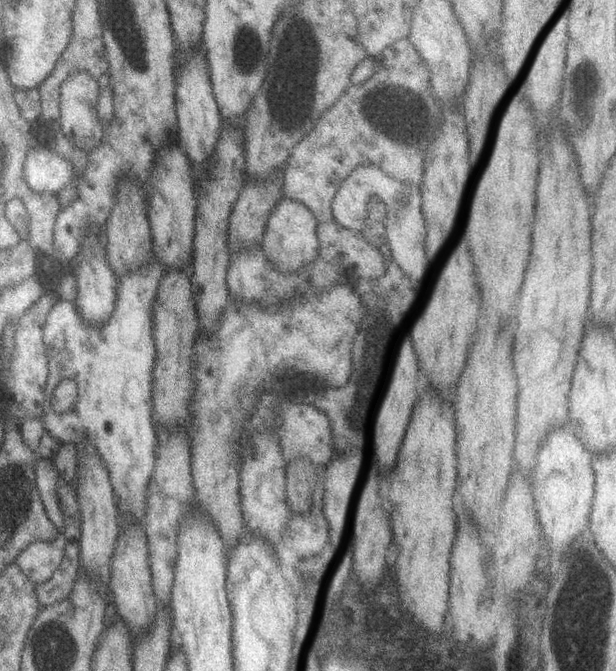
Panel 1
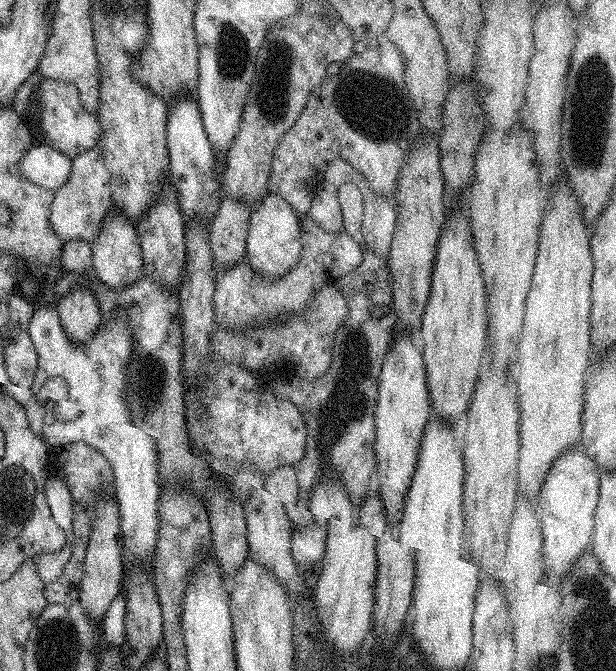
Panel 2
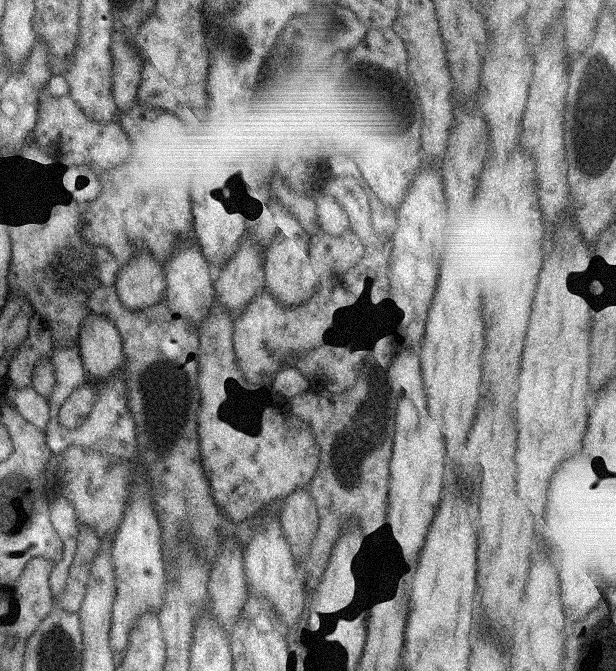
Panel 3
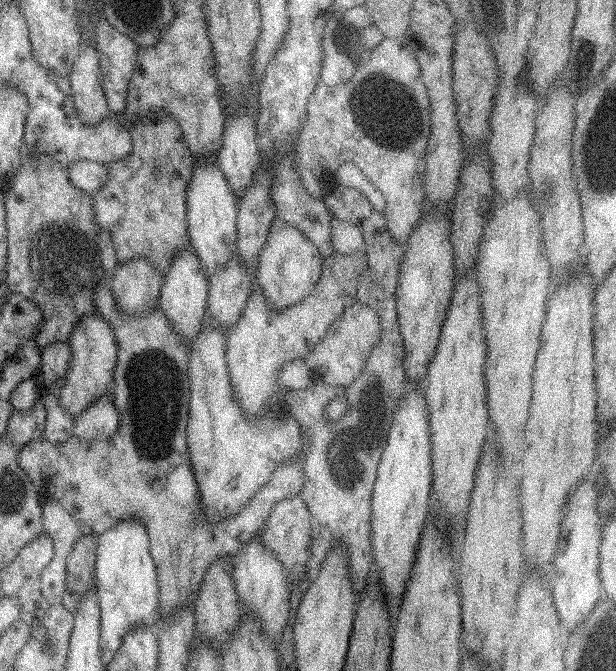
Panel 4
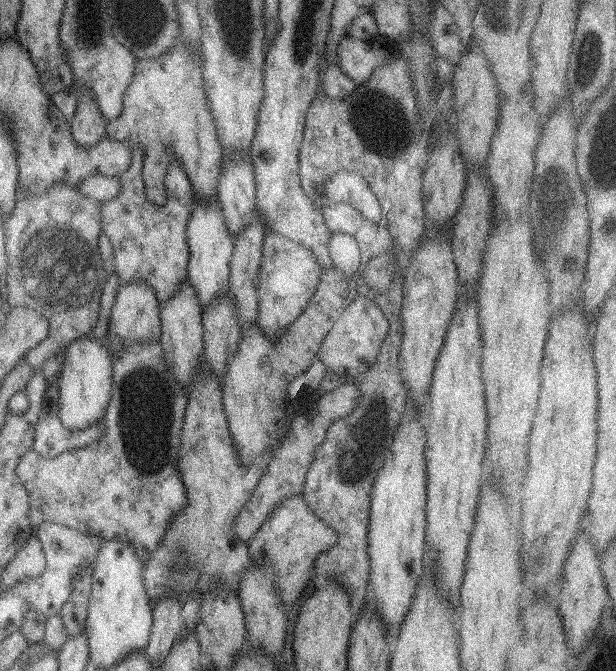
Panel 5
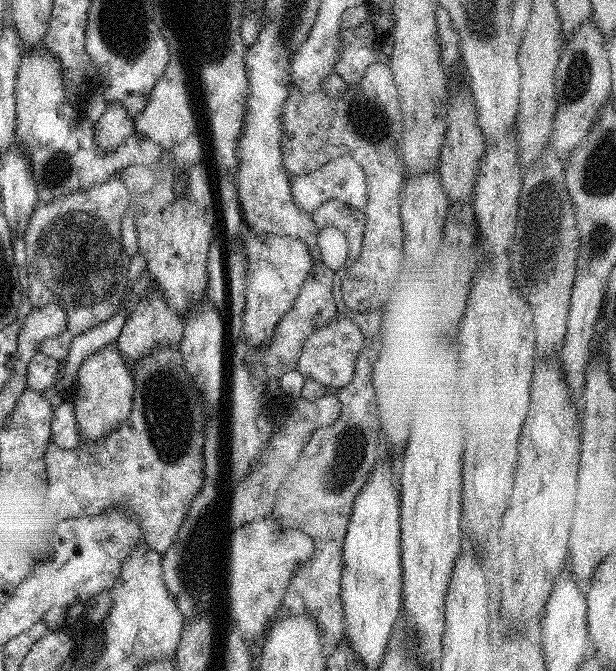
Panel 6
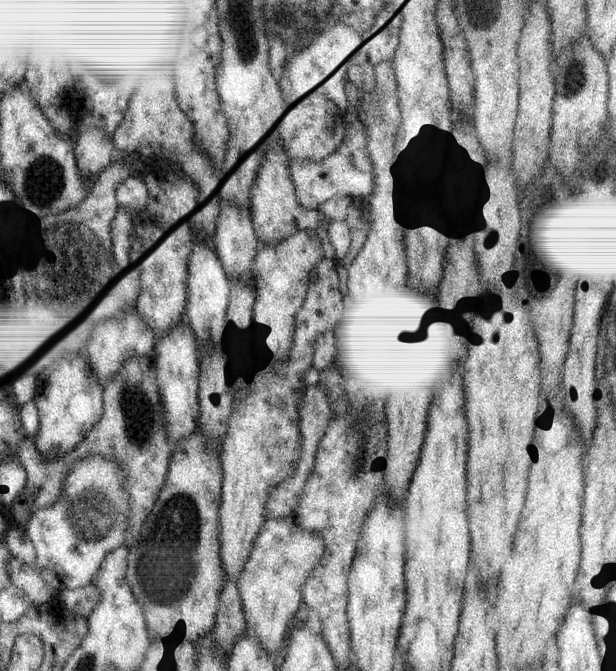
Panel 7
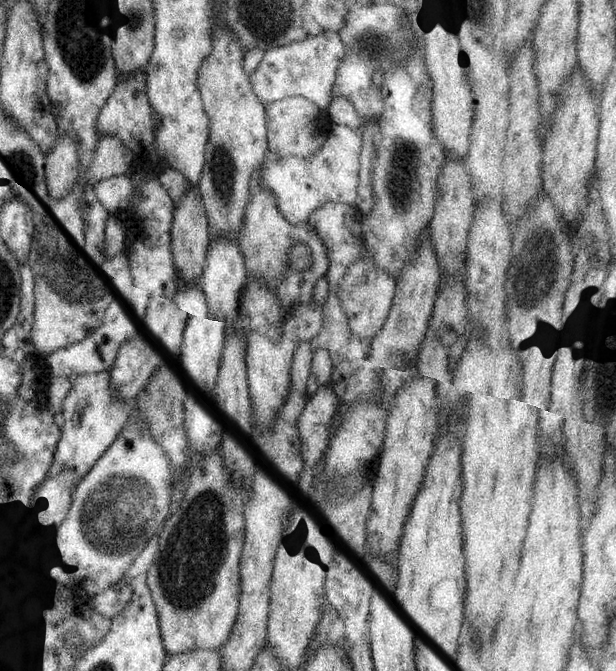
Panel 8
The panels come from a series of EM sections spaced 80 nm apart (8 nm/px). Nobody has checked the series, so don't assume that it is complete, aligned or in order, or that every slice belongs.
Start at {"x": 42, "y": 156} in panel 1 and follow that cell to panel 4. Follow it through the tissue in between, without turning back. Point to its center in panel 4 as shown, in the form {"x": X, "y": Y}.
{"x": 88, "y": 177}

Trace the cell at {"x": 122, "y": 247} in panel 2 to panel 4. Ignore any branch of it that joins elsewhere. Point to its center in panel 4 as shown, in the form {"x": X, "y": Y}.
{"x": 136, "y": 285}

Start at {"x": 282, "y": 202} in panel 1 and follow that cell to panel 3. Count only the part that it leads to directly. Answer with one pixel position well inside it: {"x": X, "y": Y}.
{"x": 293, "y": 265}

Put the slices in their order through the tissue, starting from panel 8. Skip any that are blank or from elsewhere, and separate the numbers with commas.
8, 7, 6, 5, 4, 3, 2, 1

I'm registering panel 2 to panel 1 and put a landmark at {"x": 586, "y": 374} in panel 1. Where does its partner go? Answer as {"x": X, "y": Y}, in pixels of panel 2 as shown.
{"x": 590, "y": 376}

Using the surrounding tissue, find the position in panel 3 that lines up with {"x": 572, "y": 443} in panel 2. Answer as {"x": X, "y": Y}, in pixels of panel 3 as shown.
{"x": 573, "y": 436}

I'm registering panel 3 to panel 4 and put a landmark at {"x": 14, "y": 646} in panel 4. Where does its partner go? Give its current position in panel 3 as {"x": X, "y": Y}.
{"x": 22, "y": 656}

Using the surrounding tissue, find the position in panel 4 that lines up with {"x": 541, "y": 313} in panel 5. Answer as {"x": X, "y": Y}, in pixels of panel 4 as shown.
{"x": 537, "y": 322}

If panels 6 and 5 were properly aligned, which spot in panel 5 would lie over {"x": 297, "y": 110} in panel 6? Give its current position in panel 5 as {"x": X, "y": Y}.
{"x": 311, "y": 118}

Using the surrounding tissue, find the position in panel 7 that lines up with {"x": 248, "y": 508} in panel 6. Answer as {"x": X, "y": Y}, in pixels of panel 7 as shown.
{"x": 271, "y": 503}

